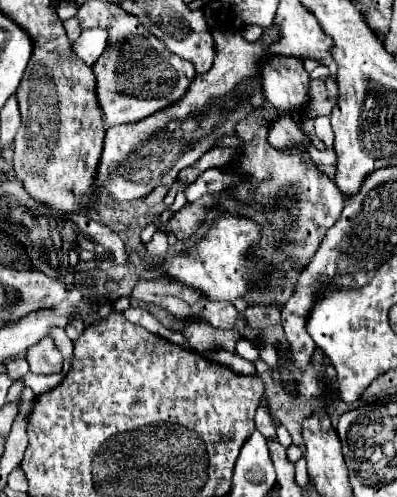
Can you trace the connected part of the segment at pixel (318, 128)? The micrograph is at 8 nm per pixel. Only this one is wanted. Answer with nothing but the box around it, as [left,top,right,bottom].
[315,116,333,148]

